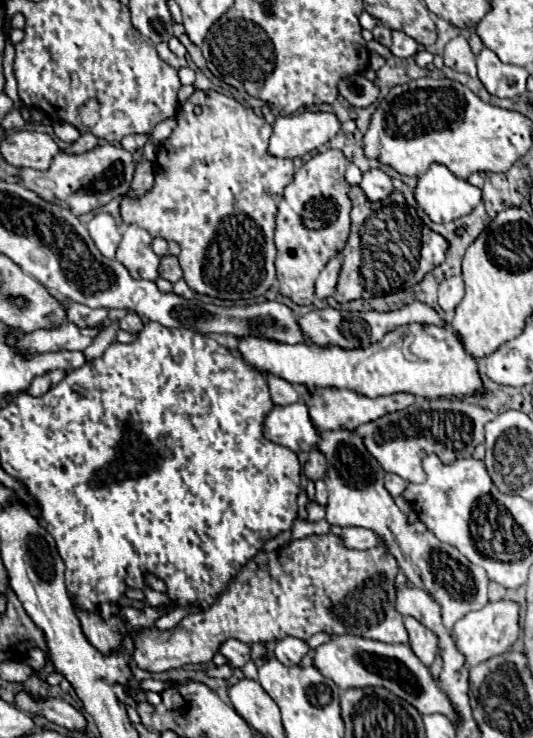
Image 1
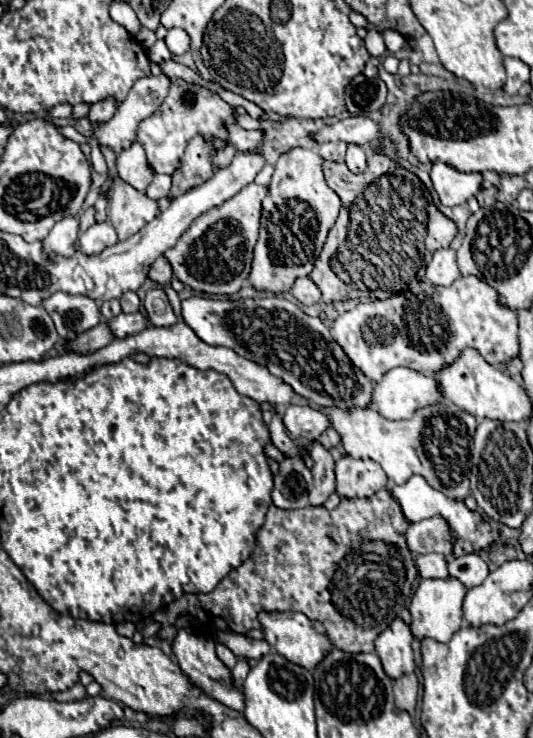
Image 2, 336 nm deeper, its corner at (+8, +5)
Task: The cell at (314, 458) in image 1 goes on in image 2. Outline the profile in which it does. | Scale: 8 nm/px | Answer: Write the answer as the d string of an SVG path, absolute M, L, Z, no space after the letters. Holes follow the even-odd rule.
M328 427L320 437L318 437L318 441L326 447L326 449L332 449L332 447L338 447L342 441L340 441L340 435L336 433L336 429L332 429L332 427Z

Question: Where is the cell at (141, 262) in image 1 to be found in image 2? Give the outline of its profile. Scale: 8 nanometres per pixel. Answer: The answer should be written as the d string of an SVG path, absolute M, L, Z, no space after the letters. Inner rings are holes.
M114 175L110 189L110 221L120 241L138 233L156 217L156 213L160 213L160 207L154 199L142 191L136 191L132 185Z

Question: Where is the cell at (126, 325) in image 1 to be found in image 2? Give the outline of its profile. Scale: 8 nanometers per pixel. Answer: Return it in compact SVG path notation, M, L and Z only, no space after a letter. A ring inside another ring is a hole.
M126 293L126 295L122 295L120 297L120 305L122 305L122 311L124 313L128 313L128 311L138 311L138 307L140 307L140 299L136 297L136 293Z

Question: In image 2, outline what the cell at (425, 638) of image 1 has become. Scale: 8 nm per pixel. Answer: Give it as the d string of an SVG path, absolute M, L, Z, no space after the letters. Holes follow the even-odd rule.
M394 619L386 631L376 637L376 653L382 661L384 673L390 679L398 679L414 671L414 653L412 653L412 633L402 619Z

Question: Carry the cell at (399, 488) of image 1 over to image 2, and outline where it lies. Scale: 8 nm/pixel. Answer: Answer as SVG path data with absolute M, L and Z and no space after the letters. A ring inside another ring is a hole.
M342 455L336 461L336 491L340 497L370 497L388 485L384 469L368 459Z

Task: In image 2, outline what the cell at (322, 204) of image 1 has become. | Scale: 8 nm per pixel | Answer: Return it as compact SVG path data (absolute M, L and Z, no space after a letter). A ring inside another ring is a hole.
M296 147L280 155L274 165L260 221L260 237L254 247L252 271L248 275L256 291L270 291L276 295L288 293L298 277L310 275L312 261L320 255L342 205L340 197L336 197L322 175L322 161L324 159L316 151Z

